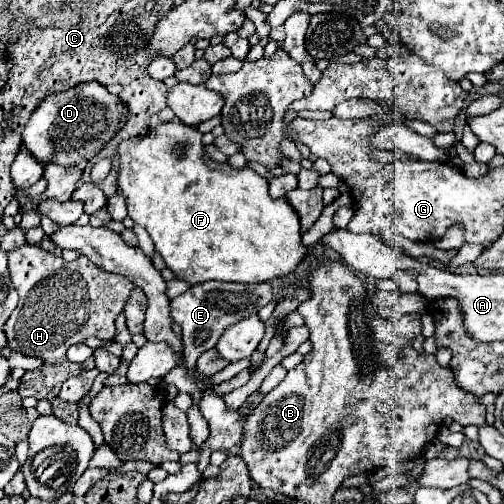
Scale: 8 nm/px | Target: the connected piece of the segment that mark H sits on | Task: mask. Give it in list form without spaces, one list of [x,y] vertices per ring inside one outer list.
[[[28,243],[8,253],[8,271],[20,295],[18,307],[4,325],[8,347],[44,361],[62,359],[70,345],[82,343],[88,337],[110,341],[114,337],[114,321],[134,289],[128,277],[108,273],[88,257],[66,263],[52,251]]]

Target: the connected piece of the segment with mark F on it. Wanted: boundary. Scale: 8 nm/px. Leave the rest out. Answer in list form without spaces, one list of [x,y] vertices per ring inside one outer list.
[[[172,121],[170,129],[162,129],[160,125],[154,133],[122,141],[118,153],[118,185],[126,195],[128,215],[148,231],[156,251],[176,279],[188,281],[190,285],[210,279],[246,285],[266,283],[294,273],[308,255],[308,249],[302,245],[300,219],[294,207],[284,197],[272,199],[268,195],[268,181],[252,169],[234,169],[228,163],[211,160],[204,151],[202,133],[196,127]]]

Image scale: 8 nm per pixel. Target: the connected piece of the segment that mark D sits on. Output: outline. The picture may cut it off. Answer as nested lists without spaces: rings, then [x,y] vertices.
[[[94,81],[78,83],[68,91],[46,97],[30,115],[30,121],[22,131],[22,139],[24,147],[44,165],[84,165],[94,155],[98,155],[102,147],[124,127],[126,119],[128,107],[118,95],[112,95],[104,85]]]

